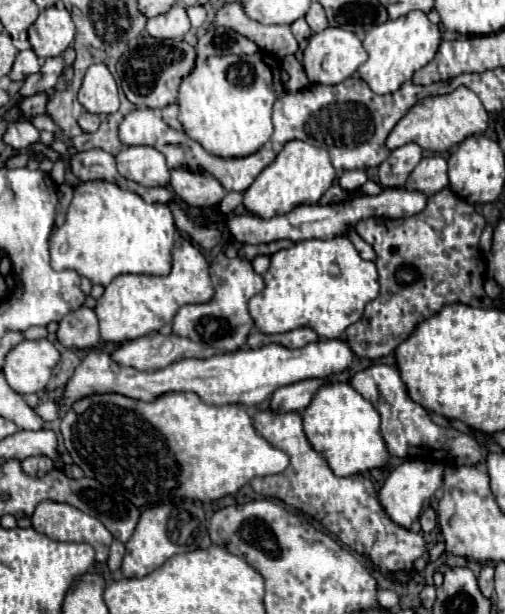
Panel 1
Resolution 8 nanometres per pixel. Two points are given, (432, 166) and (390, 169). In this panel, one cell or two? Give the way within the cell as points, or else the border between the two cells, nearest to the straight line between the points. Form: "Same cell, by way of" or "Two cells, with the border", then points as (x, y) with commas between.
Two cells, with the border (405, 188), (409, 176), (425, 154)

